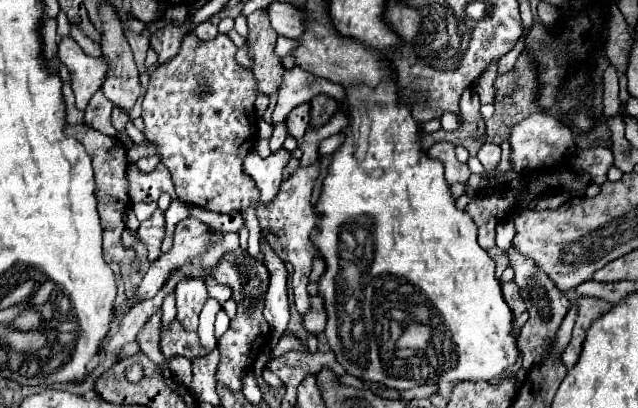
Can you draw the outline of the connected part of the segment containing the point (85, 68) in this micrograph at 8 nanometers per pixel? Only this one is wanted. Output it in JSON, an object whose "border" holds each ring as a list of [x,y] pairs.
{"border":[[[64,37],[58,45],[58,57],[72,75],[72,89],[76,95],[76,107],[86,109],[94,93],[106,81],[106,57],[92,57],[72,39]]]}

